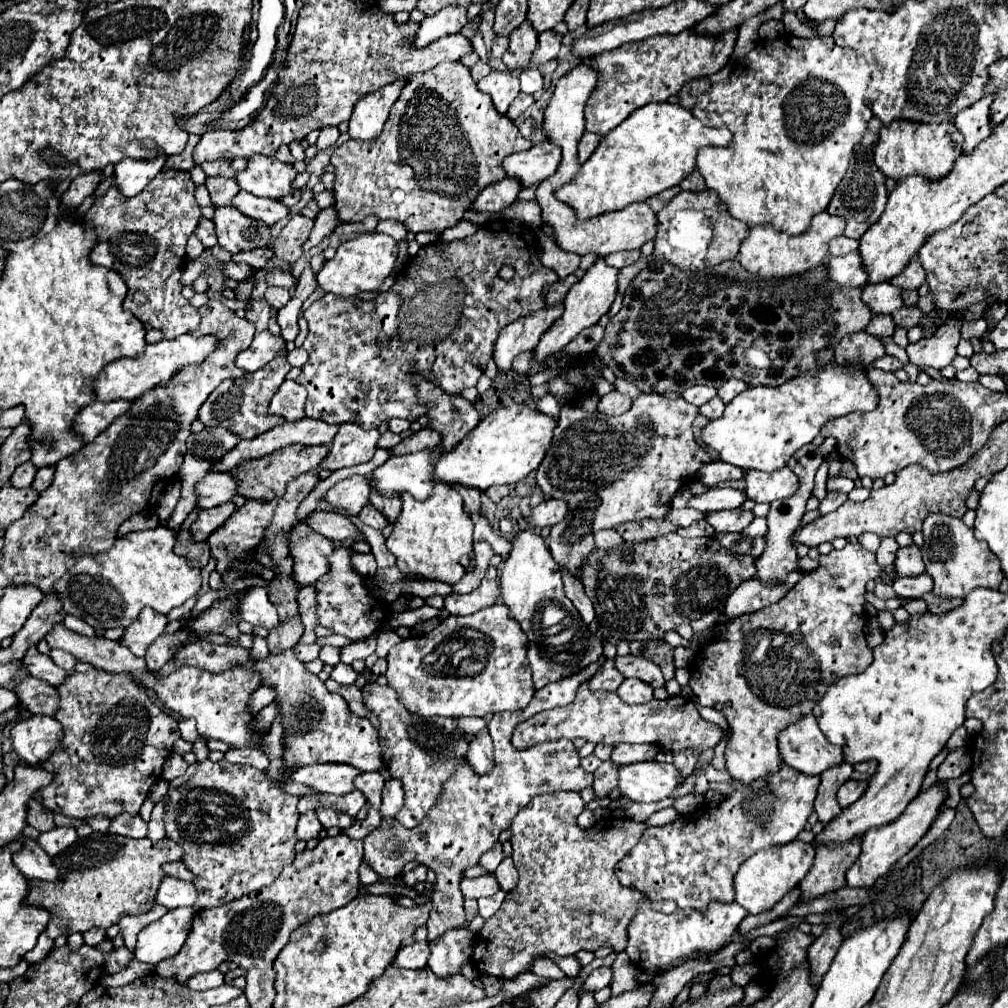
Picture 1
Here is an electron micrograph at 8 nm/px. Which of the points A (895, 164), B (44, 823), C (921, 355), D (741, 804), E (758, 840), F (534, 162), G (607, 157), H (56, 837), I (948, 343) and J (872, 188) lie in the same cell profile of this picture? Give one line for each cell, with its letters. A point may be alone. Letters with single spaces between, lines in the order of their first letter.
A
B
C I
D E
F
G
H
J

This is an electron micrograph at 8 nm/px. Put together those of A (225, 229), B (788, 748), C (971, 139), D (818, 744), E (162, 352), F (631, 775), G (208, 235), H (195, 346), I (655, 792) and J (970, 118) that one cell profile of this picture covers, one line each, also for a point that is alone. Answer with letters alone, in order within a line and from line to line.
A
B D
C J
E H
F I
G

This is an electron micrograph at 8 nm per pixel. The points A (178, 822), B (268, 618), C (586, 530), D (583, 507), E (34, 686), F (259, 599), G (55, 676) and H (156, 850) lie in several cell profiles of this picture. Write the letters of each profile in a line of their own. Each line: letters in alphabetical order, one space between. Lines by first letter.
A
B F
C D
E
G
H

